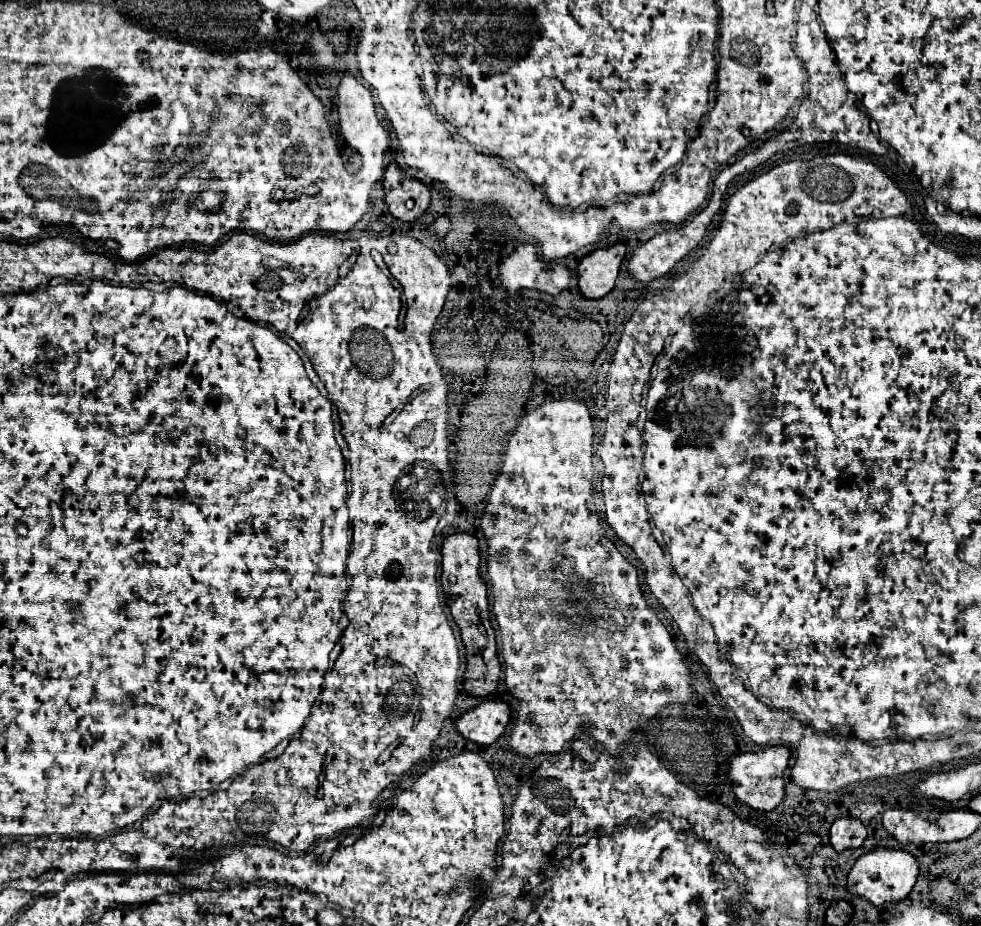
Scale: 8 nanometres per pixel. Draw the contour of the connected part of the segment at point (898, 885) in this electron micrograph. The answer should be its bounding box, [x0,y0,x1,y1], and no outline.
[848,849,918,909]

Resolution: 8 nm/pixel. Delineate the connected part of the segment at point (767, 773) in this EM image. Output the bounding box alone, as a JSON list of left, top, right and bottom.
[728,747,790,811]

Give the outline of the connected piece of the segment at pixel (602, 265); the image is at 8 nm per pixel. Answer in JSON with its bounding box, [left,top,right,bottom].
[578,243,626,299]

